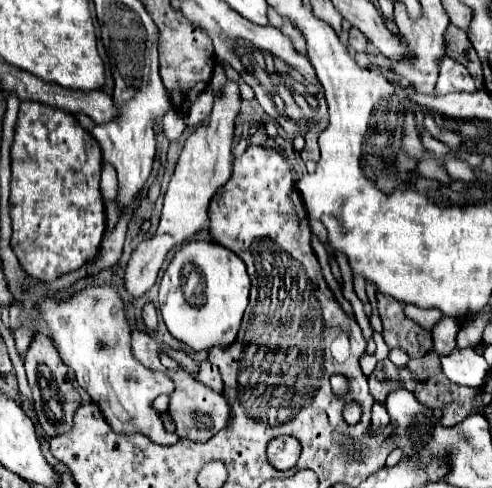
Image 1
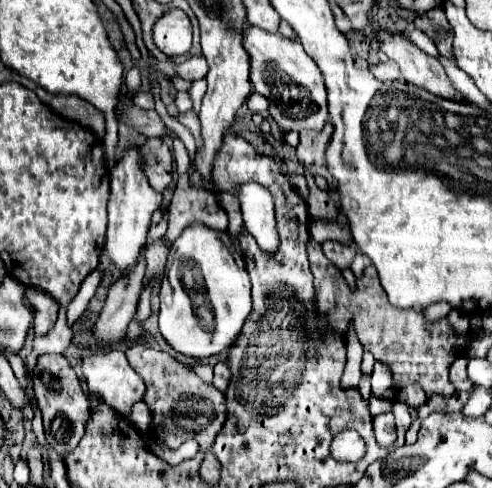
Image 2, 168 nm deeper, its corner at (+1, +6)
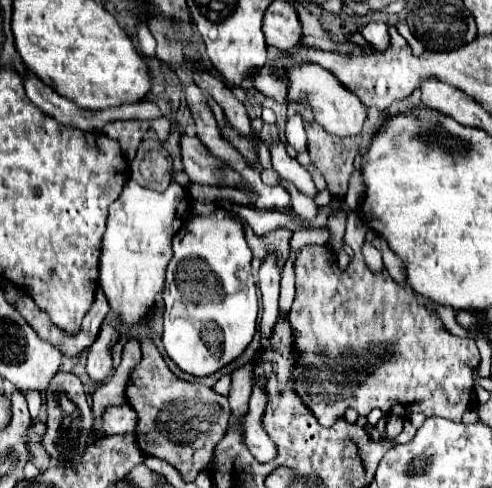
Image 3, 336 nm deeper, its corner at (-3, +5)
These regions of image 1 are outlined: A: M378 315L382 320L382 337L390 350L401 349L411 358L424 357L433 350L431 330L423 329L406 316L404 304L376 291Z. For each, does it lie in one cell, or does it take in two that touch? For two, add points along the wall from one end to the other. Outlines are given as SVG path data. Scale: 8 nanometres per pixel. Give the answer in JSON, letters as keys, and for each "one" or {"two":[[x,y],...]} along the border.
{"A":"one"}

